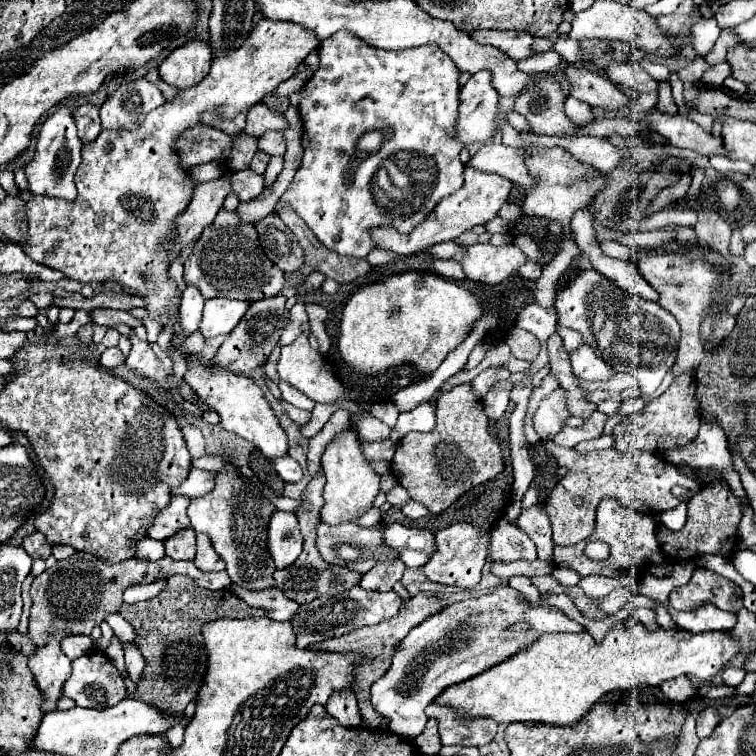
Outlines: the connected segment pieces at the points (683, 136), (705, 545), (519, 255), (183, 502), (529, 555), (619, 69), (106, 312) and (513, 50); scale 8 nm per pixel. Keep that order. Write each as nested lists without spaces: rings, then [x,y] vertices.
[[[651,109],[647,115],[651,121],[651,129],[661,133],[673,147],[687,147],[705,157],[727,155],[723,139],[715,137],[713,133],[703,131],[691,119],[681,117],[681,115],[669,117],[669,115],[659,113],[657,109]]]
[[[711,483],[693,495],[687,503],[687,523],[679,531],[663,525],[657,527],[657,541],[665,559],[673,562],[696,558],[699,553],[731,555],[737,549],[737,525],[741,521],[741,501],[733,495],[727,483]]]
[[[477,243],[469,247],[467,257],[463,259],[463,271],[471,281],[497,285],[515,275],[525,261],[525,253],[515,245],[495,247],[491,243]]]
[[[175,495],[171,499],[171,505],[167,509],[163,509],[163,513],[159,513],[159,517],[155,517],[153,527],[149,529],[149,537],[157,539],[157,541],[165,541],[165,539],[173,537],[175,533],[191,527],[189,517],[187,517],[189,503],[191,503],[189,497]]]
[[[501,519],[491,529],[491,557],[493,561],[535,561],[537,551],[535,543],[523,529]]]
[[[613,63],[607,69],[607,77],[611,83],[631,89],[635,93],[657,93],[659,83],[639,65],[639,63]]]
[[[93,309],[91,311],[91,319],[97,325],[107,325],[107,327],[119,327],[119,325],[127,325],[127,327],[137,327],[141,321],[135,319],[129,311],[119,311],[119,309]]]
[[[473,31],[471,37],[483,45],[495,45],[503,49],[509,57],[515,57],[515,61],[529,59],[535,53],[531,51],[533,37],[525,31]]]

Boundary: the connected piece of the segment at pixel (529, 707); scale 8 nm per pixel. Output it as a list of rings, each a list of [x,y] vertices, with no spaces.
[[[637,619],[629,623],[613,623],[607,637],[597,643],[587,631],[583,633],[547,633],[539,637],[533,645],[519,651],[517,655],[509,657],[507,661],[445,689],[435,703],[455,709],[461,717],[475,719],[487,717],[497,723],[549,723],[549,725],[573,725],[579,721],[597,701],[609,691],[615,689],[629,689],[637,685],[661,685],[663,681],[675,679],[679,675],[699,677],[709,681],[715,673],[721,671],[729,663],[729,659],[739,653],[739,641],[733,639],[729,633],[701,633],[693,635],[687,631],[667,631],[657,629],[655,633],[647,631]]]

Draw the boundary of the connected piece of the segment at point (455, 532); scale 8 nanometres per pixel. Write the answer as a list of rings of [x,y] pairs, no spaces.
[[[457,523],[447,529],[441,529],[435,533],[437,541],[437,553],[431,557],[429,563],[421,567],[421,573],[435,583],[443,585],[457,585],[463,589],[473,589],[481,581],[481,569],[485,565],[485,555],[487,555],[487,543],[489,543],[489,533],[481,533],[477,527],[467,525],[467,523]]]

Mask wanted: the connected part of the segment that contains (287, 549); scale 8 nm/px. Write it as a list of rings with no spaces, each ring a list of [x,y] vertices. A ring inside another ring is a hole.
[[[275,511],[271,515],[267,529],[267,549],[277,569],[291,565],[299,557],[303,549],[303,537],[299,533],[295,513]]]

